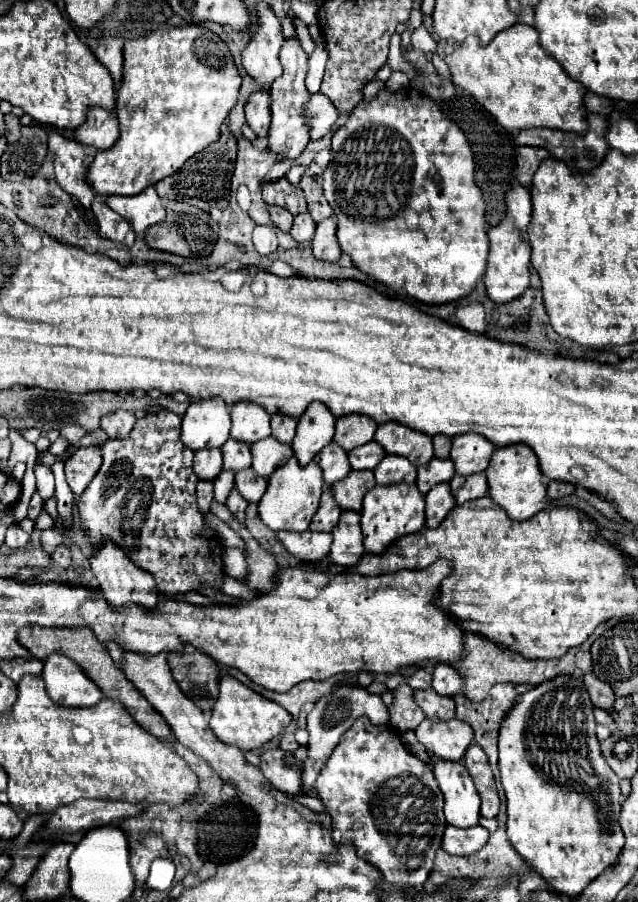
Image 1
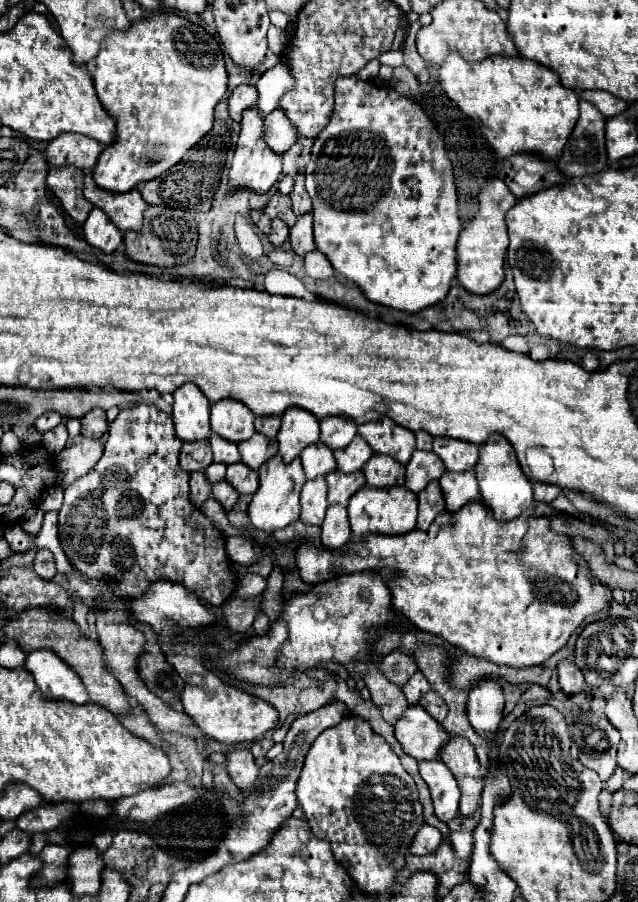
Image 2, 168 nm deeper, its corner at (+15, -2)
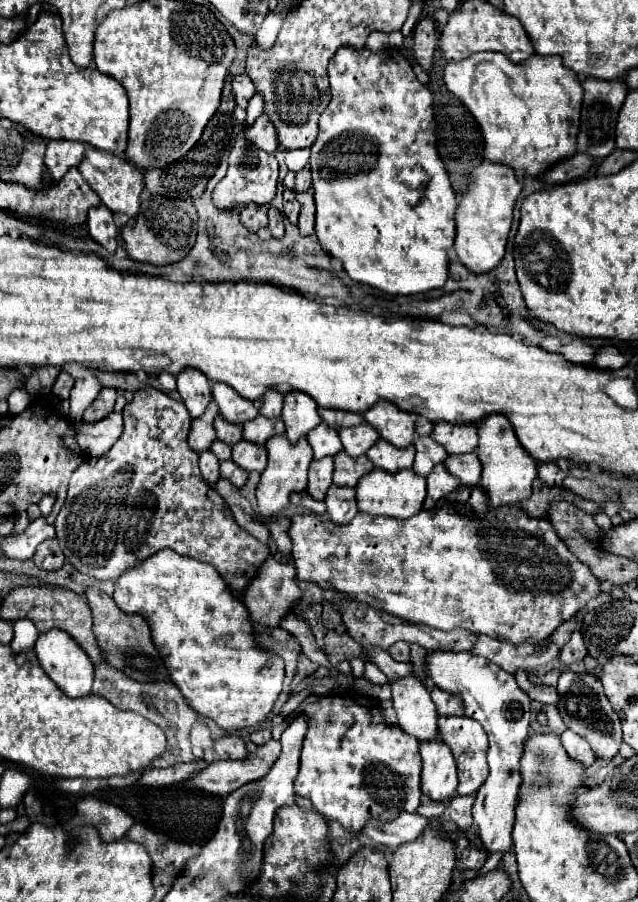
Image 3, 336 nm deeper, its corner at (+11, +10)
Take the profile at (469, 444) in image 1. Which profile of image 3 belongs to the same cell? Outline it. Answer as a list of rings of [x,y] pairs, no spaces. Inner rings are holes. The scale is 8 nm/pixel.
[[[436,423],[432,437],[450,453],[462,455],[476,451],[478,443],[478,429],[476,425],[456,425],[456,423]]]

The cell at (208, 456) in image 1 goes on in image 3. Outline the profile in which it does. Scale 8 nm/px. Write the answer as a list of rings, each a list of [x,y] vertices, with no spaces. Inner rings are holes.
[[[212,401],[202,417],[192,419],[192,429],[188,435],[188,445],[192,447],[192,451],[196,451],[196,453],[208,451],[210,445],[216,441],[216,431],[212,427],[212,421],[216,415],[218,415],[218,407]]]

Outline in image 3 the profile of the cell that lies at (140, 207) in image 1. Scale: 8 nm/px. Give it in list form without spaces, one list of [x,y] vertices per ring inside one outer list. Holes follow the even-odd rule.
[[[90,147],[82,159],[82,163],[78,165],[82,177],[86,179],[86,183],[92,187],[92,191],[98,193],[98,197],[102,199],[102,203],[112,209],[114,213],[124,213],[128,217],[136,217],[140,211],[140,193],[144,189],[144,175],[132,167],[130,163],[126,163],[124,159],[100,151],[96,147]]]

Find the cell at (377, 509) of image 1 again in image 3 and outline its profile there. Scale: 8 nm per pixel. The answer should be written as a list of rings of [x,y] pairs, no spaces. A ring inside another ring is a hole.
[[[372,469],[356,485],[358,511],[360,513],[368,513],[368,515],[410,519],[412,515],[422,511],[424,497],[426,497],[426,479],[416,475],[412,469],[404,469],[404,471],[396,471],[396,473],[382,471],[382,469]]]

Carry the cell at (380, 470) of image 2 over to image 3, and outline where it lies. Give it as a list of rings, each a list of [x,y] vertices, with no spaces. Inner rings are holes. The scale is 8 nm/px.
[[[378,441],[376,445],[372,445],[372,449],[368,449],[368,459],[374,463],[376,469],[396,473],[396,471],[412,467],[414,447],[410,445],[406,449],[398,449],[394,445],[390,445],[388,441]]]

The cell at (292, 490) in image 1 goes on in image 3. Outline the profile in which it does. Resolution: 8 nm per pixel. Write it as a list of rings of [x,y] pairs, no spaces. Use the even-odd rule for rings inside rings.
[[[278,435],[268,439],[266,451],[268,451],[268,467],[264,469],[260,485],[256,489],[258,513],[264,517],[276,517],[284,513],[292,493],[302,493],[306,489],[308,483],[306,475],[308,475],[308,465],[312,461],[312,447],[308,445],[306,437],[302,437],[298,443],[290,443],[284,435]]]

